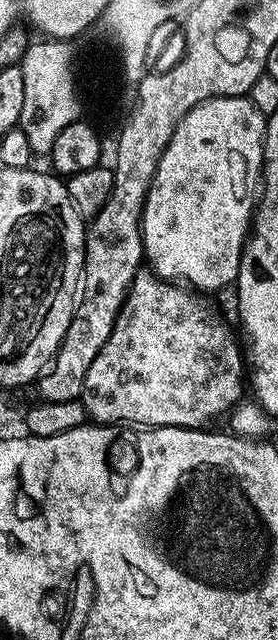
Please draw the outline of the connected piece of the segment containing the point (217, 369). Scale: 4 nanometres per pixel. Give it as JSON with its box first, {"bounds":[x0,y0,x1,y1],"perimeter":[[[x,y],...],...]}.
{"bounds":[81,271,245,429],"perimeter":[[[141,271],[137,274],[137,276],[133,279],[133,283],[129,287],[129,291],[127,292],[127,298],[123,301],[123,305],[119,309],[119,314],[117,315],[117,323],[113,323],[113,331],[109,335],[109,339],[105,343],[105,347],[101,347],[101,351],[97,355],[97,359],[93,359],[93,367],[89,367],[89,375],[85,375],[85,387],[83,388],[83,396],[81,398],[83,407],[87,411],[88,418],[92,422],[101,424],[101,425],[117,425],[120,423],[126,423],[131,427],[154,427],[157,425],[179,425],[182,429],[197,429],[200,427],[210,426],[210,421],[215,421],[219,416],[230,414],[231,410],[235,408],[236,405],[239,404],[240,401],[244,400],[245,393],[243,393],[243,385],[245,389],[245,353],[241,348],[240,342],[237,340],[235,342],[235,337],[231,334],[231,329],[229,326],[223,322],[223,317],[218,313],[217,310],[214,309],[213,306],[210,305],[209,302],[206,301],[206,296],[200,295],[198,292],[192,291],[190,288],[184,287],[179,283],[172,283],[170,281],[163,281],[156,275],[156,273],[152,273],[150,271]]]}

